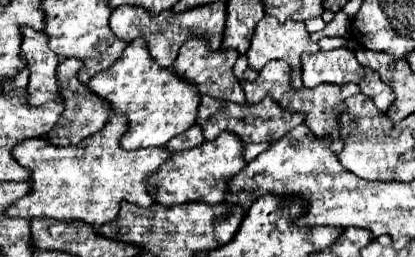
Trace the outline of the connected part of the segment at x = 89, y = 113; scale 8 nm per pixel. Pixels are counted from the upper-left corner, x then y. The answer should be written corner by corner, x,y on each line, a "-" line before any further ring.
66,58
58,66
58,82
62,88
62,102
64,102
66,110
62,112
62,120
58,120
56,126
52,128
52,132
46,134
46,138
58,146
78,144
82,138
96,134
98,130
102,130
106,126
108,118
112,116
112,110
108,110
108,106
104,106
104,102
100,102
100,98
96,98
96,94
92,94
88,90
88,86
78,80
80,66
82,66
82,62
76,58

